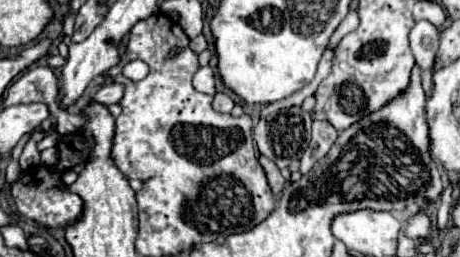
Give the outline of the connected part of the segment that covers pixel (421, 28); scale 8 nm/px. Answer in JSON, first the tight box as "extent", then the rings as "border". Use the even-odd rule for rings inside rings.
{"extent":[411,20,439,96],"border":[[[421,20],[413,26],[411,30],[411,50],[413,56],[417,60],[417,66],[421,68],[421,84],[427,96],[431,96],[433,92],[433,62],[435,62],[435,54],[439,50],[439,30]]]}

